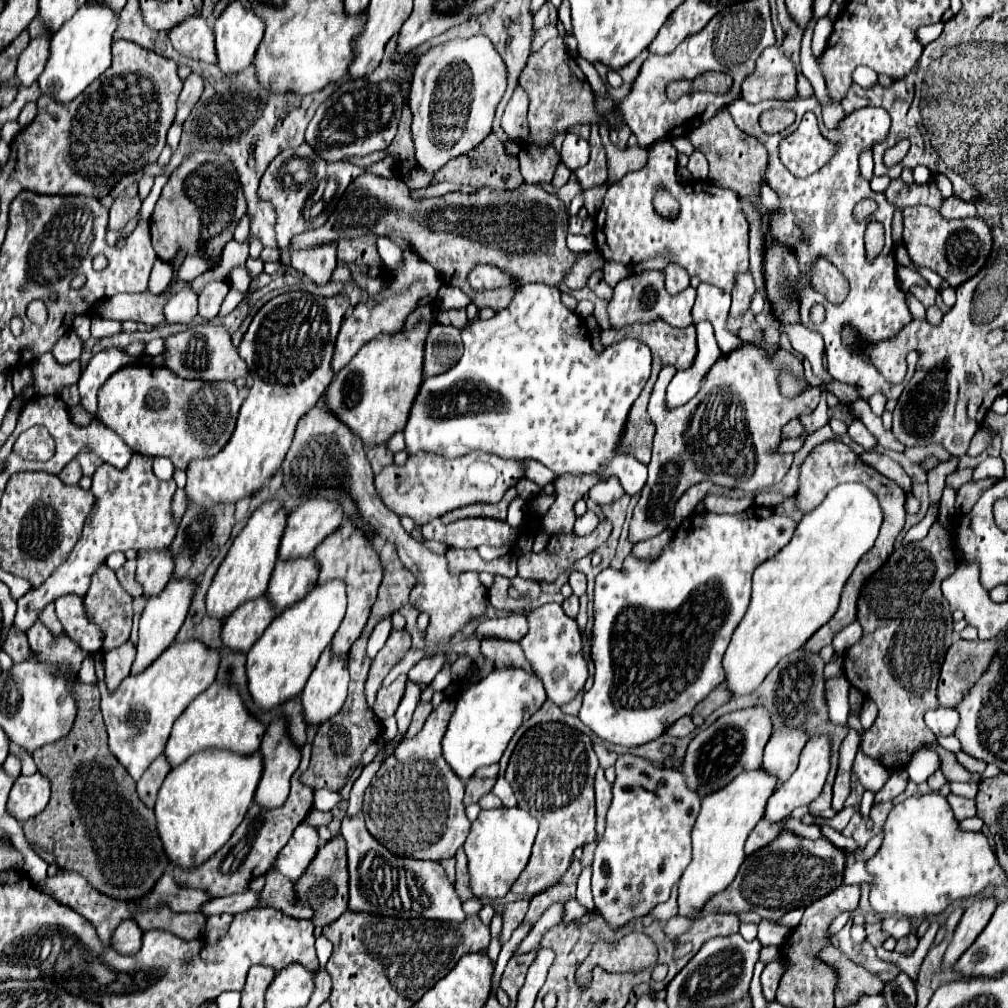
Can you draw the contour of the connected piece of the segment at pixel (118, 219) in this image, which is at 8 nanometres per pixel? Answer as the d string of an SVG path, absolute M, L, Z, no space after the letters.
M132 185L126 189L126 193L116 199L116 203L110 209L110 229L112 231L122 231L130 219L136 217L140 209L140 197L138 197L138 187Z

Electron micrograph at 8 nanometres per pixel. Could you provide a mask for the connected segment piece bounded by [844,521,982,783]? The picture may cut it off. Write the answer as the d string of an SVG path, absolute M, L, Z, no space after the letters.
M936 521L922 541L898 547L888 557L888 561L866 581L862 595L858 599L858 621L864 629L864 635L856 645L852 645L846 651L844 675L850 681L850 685L854 685L860 693L864 693L870 701L878 705L878 717L874 725L862 735L860 749L864 755L878 759L886 768L894 772L894 769L906 767L912 753L916 753L922 747L930 747L938 753L941 762L940 769L948 782L980 783L982 775L968 771L966 767L958 763L954 753L938 747L934 733L924 723L924 713L928 709L938 709L938 699L936 699L938 675L940 675L944 655L948 647L952 645L952 611L940 591L940 583L948 575L952 575L956 569L954 549L950 547L950 553L948 553L948 543L950 543L948 531Z

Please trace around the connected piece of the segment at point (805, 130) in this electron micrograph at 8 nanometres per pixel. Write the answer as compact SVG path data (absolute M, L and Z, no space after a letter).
M807 112L796 131L780 141L780 159L794 175L808 177L828 163L838 149L836 143L820 135L816 116Z

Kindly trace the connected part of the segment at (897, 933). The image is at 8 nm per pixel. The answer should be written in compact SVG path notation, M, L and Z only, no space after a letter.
M886 917L882 919L882 931L894 939L900 939L912 931L912 921L904 917Z

